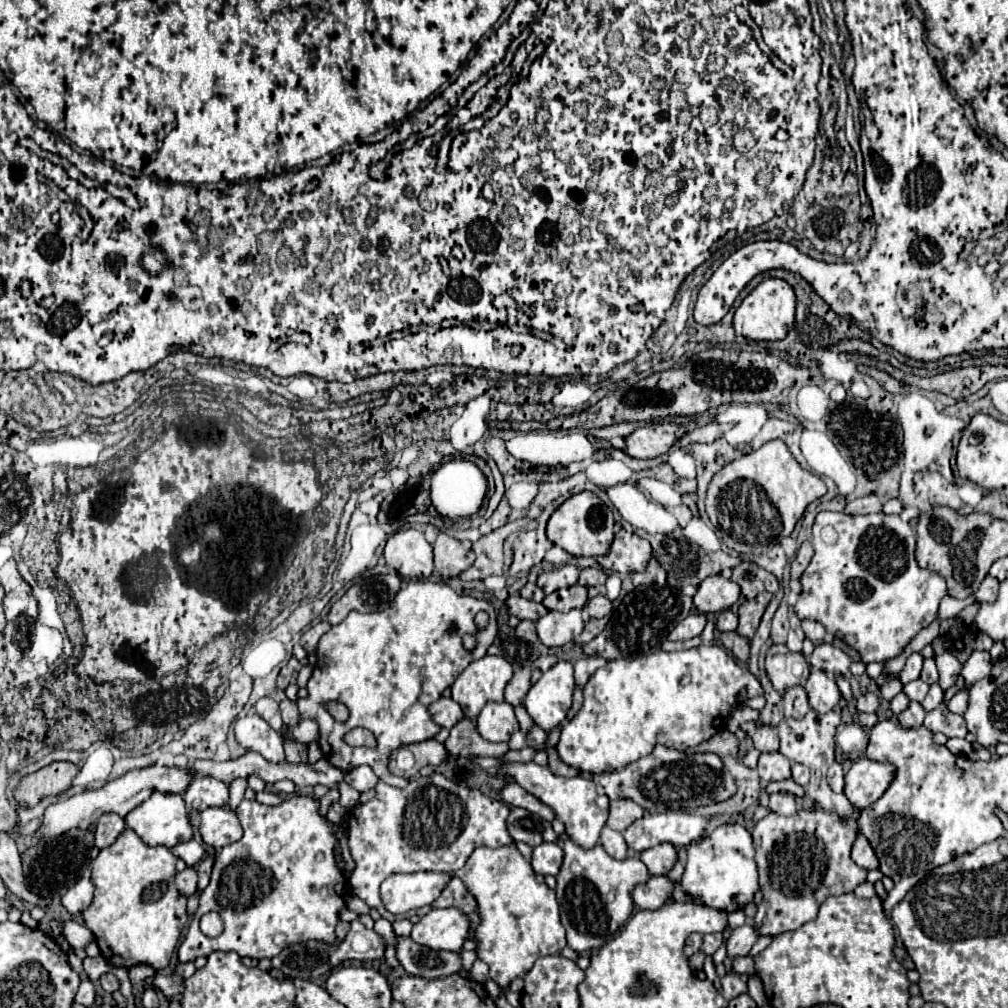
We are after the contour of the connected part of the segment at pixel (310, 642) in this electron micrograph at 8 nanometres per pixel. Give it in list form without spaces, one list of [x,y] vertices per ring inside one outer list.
[[[320,621],[316,625],[312,625],[306,633],[302,633],[300,637],[300,645],[308,651],[308,653],[314,653],[316,651],[316,645],[318,645],[318,639],[330,629],[330,623],[328,621]]]

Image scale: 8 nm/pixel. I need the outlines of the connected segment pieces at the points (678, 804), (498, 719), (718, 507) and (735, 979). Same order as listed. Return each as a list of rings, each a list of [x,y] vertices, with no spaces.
[[[656,745],[654,751],[638,761],[632,761],[620,771],[606,771],[594,775],[596,791],[610,799],[632,799],[650,813],[668,809],[692,809],[700,805],[712,805],[724,801],[736,793],[736,785],[728,769],[714,753],[686,753],[664,745]]]
[[[506,701],[486,703],[476,719],[476,729],[486,741],[508,741],[512,731],[518,729],[514,707]]]
[[[774,439],[760,449],[724,465],[710,481],[706,513],[722,529],[722,541],[740,553],[762,553],[788,537],[804,509],[826,493],[820,477],[802,469],[784,441]]]
[[[734,973],[724,975],[724,977],[720,979],[720,983],[722,983],[722,997],[724,997],[726,1001],[730,1001],[730,999],[742,995],[742,993],[748,993],[746,983],[744,983],[738,975],[734,975]]]

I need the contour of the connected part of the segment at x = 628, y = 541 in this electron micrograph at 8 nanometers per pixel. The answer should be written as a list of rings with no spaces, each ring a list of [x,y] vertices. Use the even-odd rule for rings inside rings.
[[[620,529],[614,535],[608,553],[596,557],[596,561],[600,563],[602,569],[616,573],[632,573],[632,571],[644,571],[650,557],[652,557],[652,547],[646,539],[638,537],[636,533]]]

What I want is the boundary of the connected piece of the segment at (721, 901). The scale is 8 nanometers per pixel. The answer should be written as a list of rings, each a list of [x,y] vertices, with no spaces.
[[[728,823],[714,829],[704,839],[704,843],[690,847],[680,885],[682,891],[694,899],[696,905],[720,909],[726,913],[744,909],[754,899],[754,893],[760,889],[750,831],[738,823]]]

